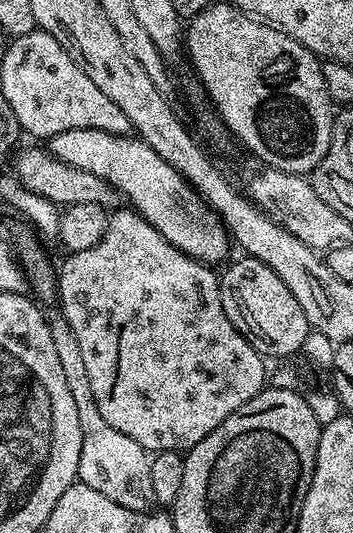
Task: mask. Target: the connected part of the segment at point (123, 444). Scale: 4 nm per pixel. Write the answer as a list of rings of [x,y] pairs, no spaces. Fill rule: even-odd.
[[[60,313],[49,316],[52,341],[56,345],[56,353],[60,357],[60,365],[64,368],[64,381],[72,393],[72,401],[76,401],[76,413],[80,413],[80,429],[82,430],[82,452],[78,466],[78,479],[84,485],[95,487],[104,497],[112,497],[124,501],[126,506],[140,511],[150,511],[154,503],[154,471],[150,468],[151,456],[132,437],[124,437],[104,417],[100,417],[100,409],[96,409],[92,397],[92,384],[88,382],[88,368],[84,366],[84,356],[80,354],[80,344],[76,342],[76,333],[68,325],[66,318]]]

